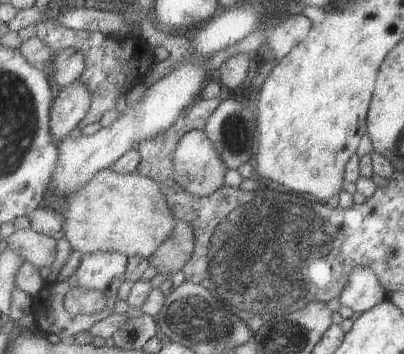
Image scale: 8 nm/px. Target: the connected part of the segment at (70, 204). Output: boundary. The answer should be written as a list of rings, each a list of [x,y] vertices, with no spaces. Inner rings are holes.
[[[111,167],[97,173],[85,187],[75,191],[73,195],[64,198],[61,215],[65,217],[63,233],[72,250],[83,254],[118,252],[127,255],[130,259],[136,256],[151,258],[173,236],[178,219],[171,211],[165,193],[157,181],[139,173],[121,174]]]

